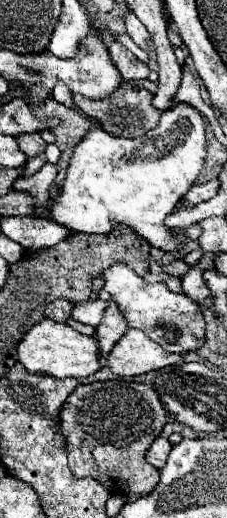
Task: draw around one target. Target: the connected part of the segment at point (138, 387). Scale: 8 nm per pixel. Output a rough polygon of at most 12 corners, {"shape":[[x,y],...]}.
{"shape":[[77,386],[59,412],[69,468],[149,494],[167,426],[153,386]]}

